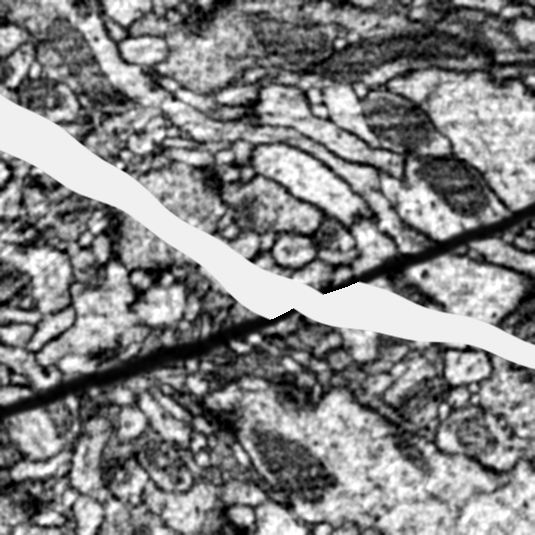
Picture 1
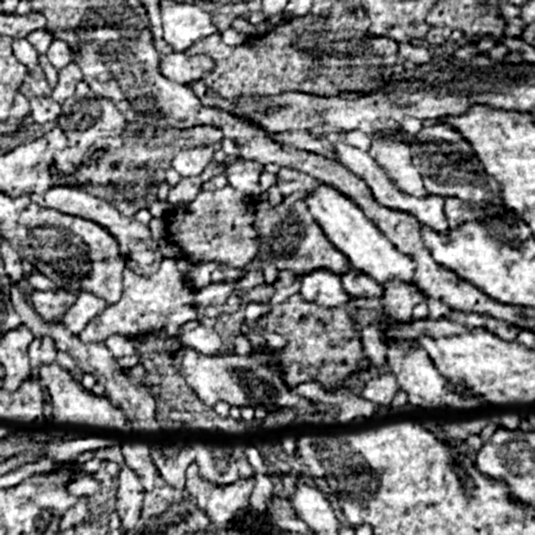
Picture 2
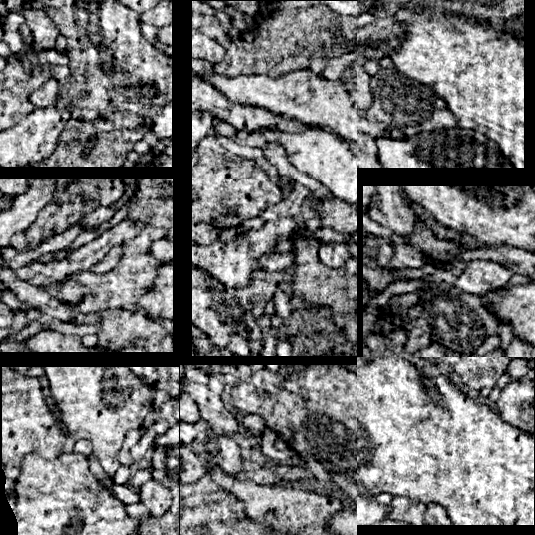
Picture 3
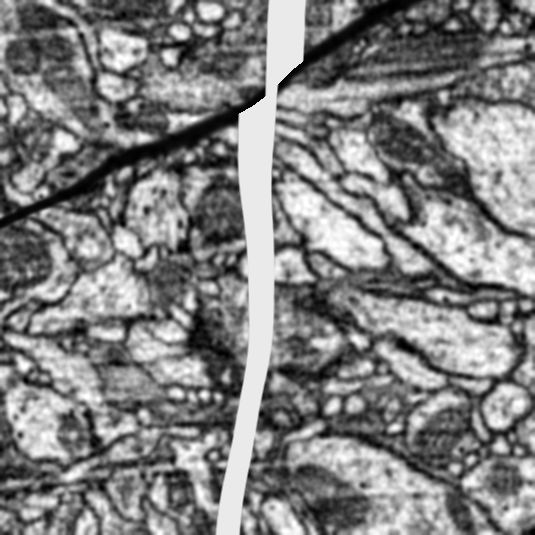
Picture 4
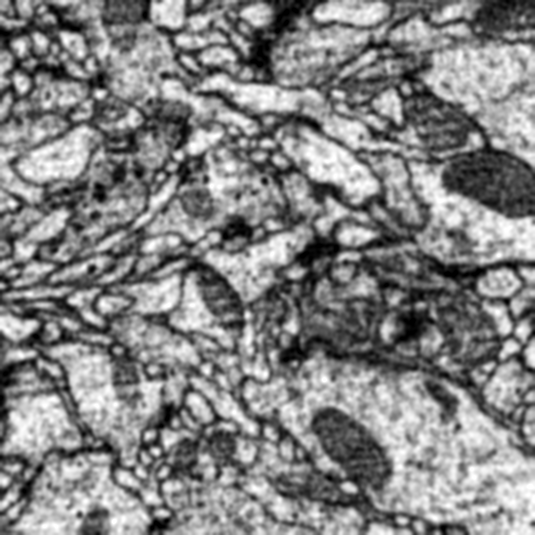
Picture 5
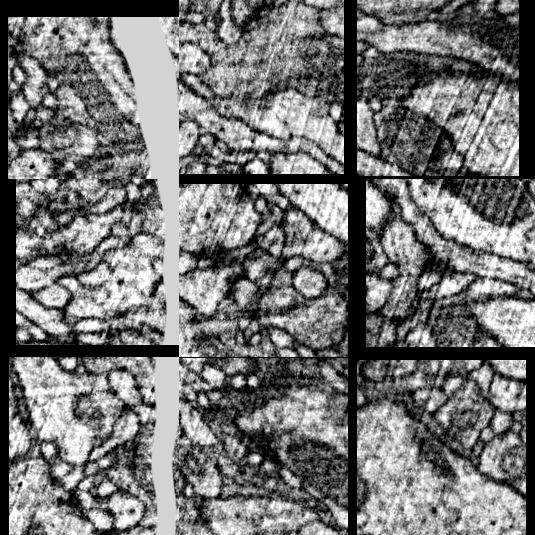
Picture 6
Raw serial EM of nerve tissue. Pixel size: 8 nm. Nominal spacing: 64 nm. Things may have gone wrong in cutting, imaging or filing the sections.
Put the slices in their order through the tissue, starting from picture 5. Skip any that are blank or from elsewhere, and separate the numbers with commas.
5, 3, 6, 1, 2, 4

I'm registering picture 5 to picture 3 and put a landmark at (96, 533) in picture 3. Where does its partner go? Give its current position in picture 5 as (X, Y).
(113, 533)

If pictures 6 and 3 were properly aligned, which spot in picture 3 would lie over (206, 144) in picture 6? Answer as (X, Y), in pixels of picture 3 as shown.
(222, 132)

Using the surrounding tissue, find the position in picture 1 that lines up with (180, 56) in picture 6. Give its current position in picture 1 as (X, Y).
(142, 47)

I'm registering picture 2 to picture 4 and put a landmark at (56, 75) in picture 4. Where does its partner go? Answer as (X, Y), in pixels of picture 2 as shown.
(116, 52)

